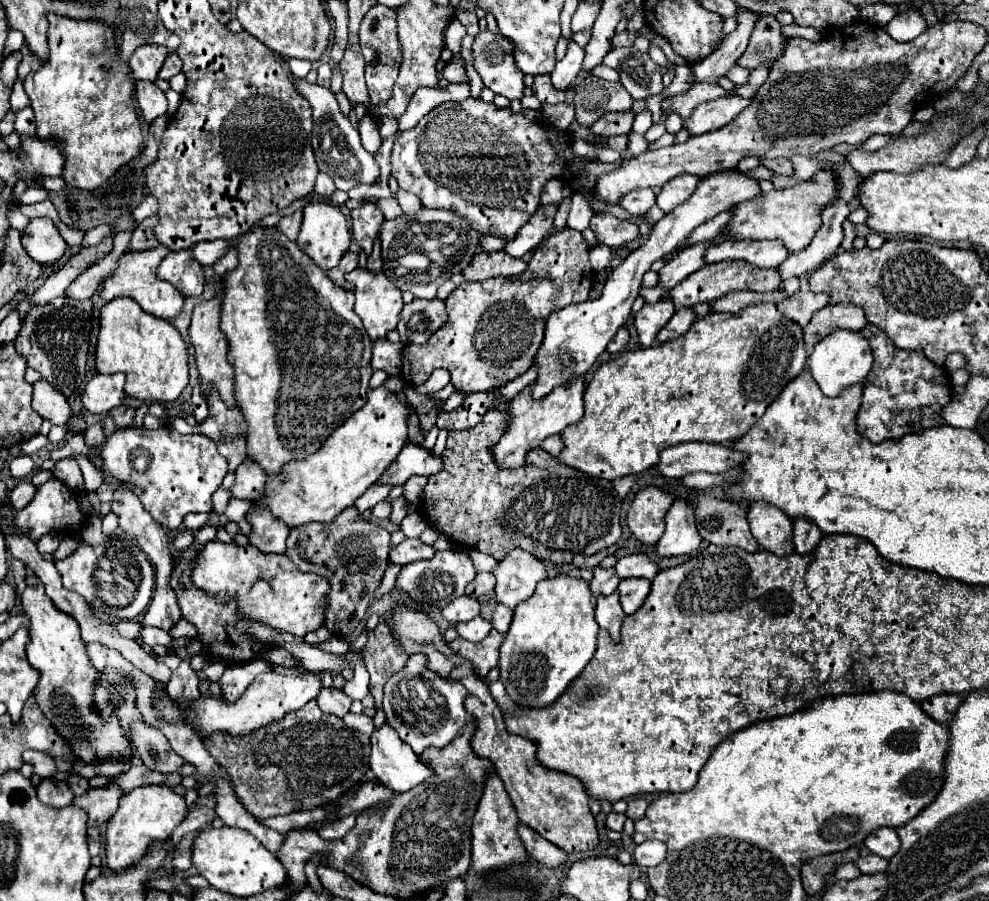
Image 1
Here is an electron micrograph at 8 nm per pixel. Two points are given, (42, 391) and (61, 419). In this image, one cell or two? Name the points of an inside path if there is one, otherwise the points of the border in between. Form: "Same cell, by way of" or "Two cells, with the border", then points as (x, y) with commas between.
Same cell, by way of (49, 405)

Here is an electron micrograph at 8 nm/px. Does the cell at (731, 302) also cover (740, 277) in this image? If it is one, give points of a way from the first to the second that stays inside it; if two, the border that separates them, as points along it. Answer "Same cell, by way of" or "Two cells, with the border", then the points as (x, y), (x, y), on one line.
Two cells, with the border (710, 303), (711, 301), (720, 299), (722, 296), (729, 294), (731, 291), (748, 289), (762, 293), (775, 292), (783, 289)

